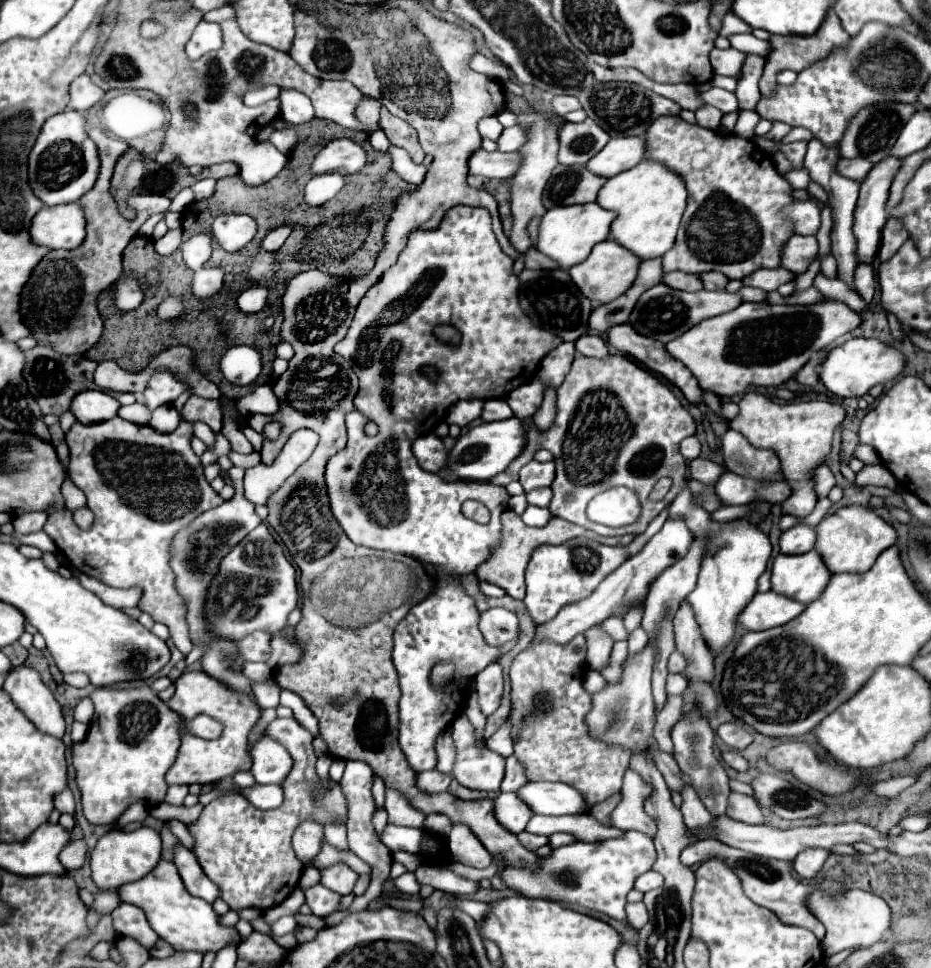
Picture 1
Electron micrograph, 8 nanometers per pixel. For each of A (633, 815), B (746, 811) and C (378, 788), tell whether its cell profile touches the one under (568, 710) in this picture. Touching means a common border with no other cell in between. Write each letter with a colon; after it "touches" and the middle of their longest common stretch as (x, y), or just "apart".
A: touches (622, 779)
B: apart
C: apart

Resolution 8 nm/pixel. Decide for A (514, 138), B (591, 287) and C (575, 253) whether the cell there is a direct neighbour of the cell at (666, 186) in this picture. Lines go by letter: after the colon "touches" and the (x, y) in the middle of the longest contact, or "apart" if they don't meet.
A: apart
B: touches (626, 248)
C: touches (608, 210)

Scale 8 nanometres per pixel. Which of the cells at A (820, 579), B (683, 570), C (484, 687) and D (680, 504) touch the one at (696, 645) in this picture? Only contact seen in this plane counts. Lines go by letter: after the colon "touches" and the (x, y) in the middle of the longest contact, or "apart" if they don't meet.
A: apart
B: touches (673, 624)
C: apart
D: touches (700, 626)

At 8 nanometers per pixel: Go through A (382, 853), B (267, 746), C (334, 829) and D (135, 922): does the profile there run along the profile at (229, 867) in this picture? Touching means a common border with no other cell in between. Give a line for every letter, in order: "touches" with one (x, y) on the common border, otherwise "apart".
A: touches (346, 808)
B: touches (287, 751)
C: touches (334, 818)
D: apart

